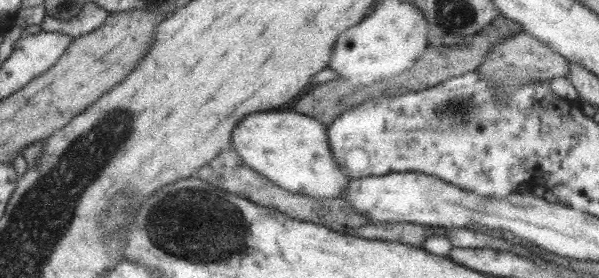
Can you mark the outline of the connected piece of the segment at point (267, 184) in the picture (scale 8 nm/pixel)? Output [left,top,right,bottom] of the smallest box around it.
[197,148,369,234]

